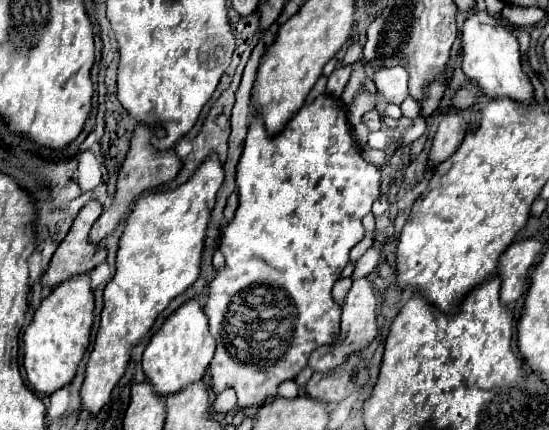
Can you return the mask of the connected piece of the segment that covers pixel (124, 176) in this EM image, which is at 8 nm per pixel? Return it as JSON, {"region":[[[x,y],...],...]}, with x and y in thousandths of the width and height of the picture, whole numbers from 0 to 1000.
{"region":[[[248,293],[240,321],[237,321],[237,349],[222,377],[222,386],[215,391],[215,428],[211,428],[211,456],[208,456],[208,470],[197,488],[186,493],[186,502],[171,516],[168,535],[164,535],[164,563],[168,567],[179,567],[186,563],[189,549],[197,549],[211,521],[219,516],[219,507],[233,493],[237,474],[266,442],[273,437],[284,437],[291,428],[302,428],[302,423],[313,423],[324,405],[324,395],[332,391],[332,377],[328,367],[317,358],[317,349],[302,349],[302,353],[284,353],[273,335],[273,321],[277,321],[277,302],[270,293]]]}

